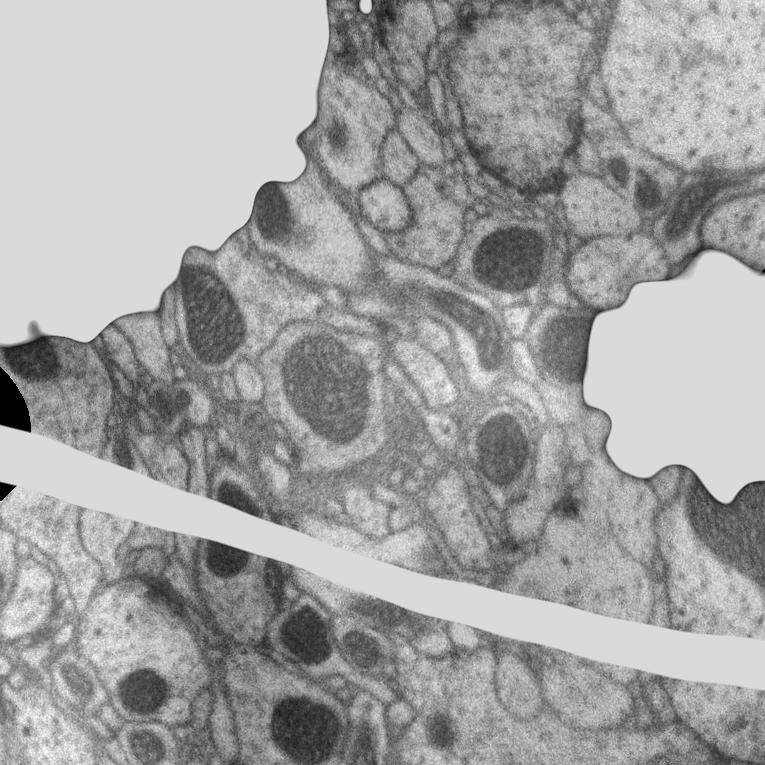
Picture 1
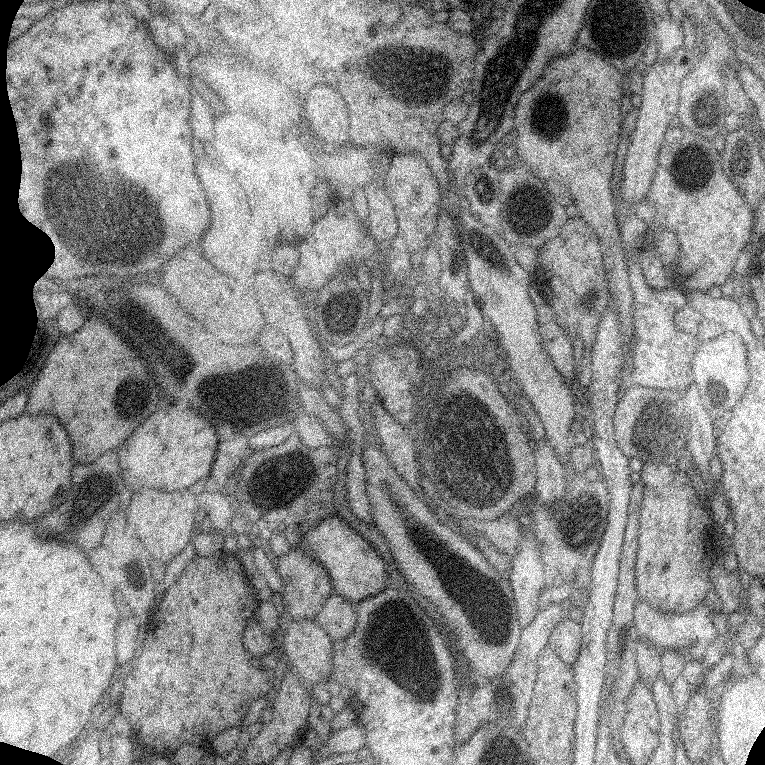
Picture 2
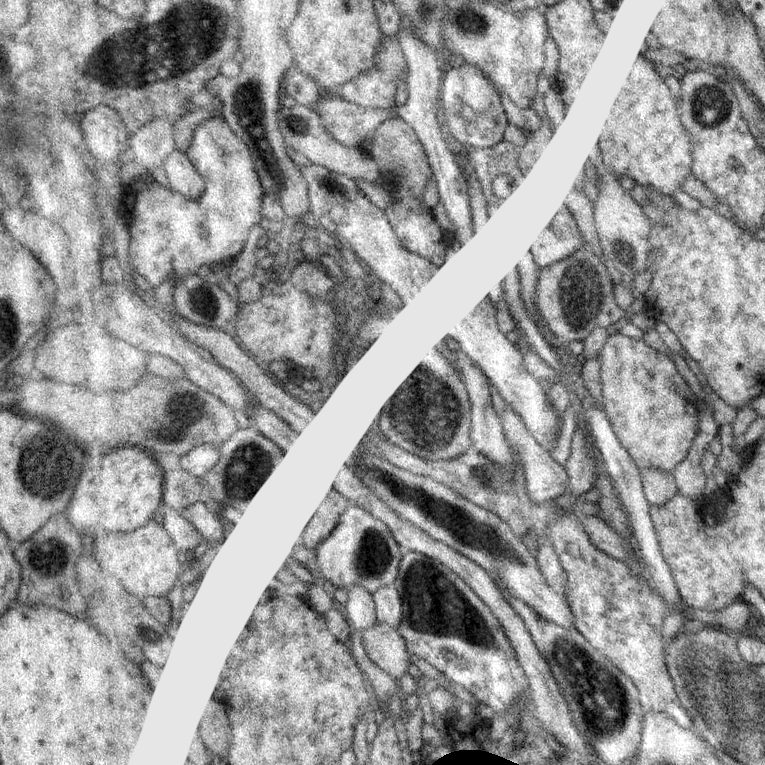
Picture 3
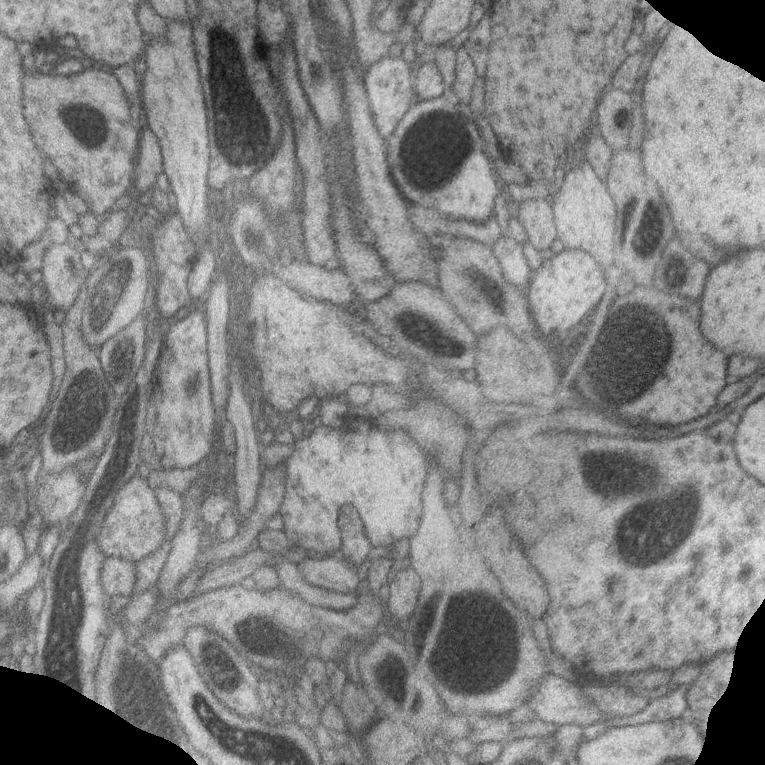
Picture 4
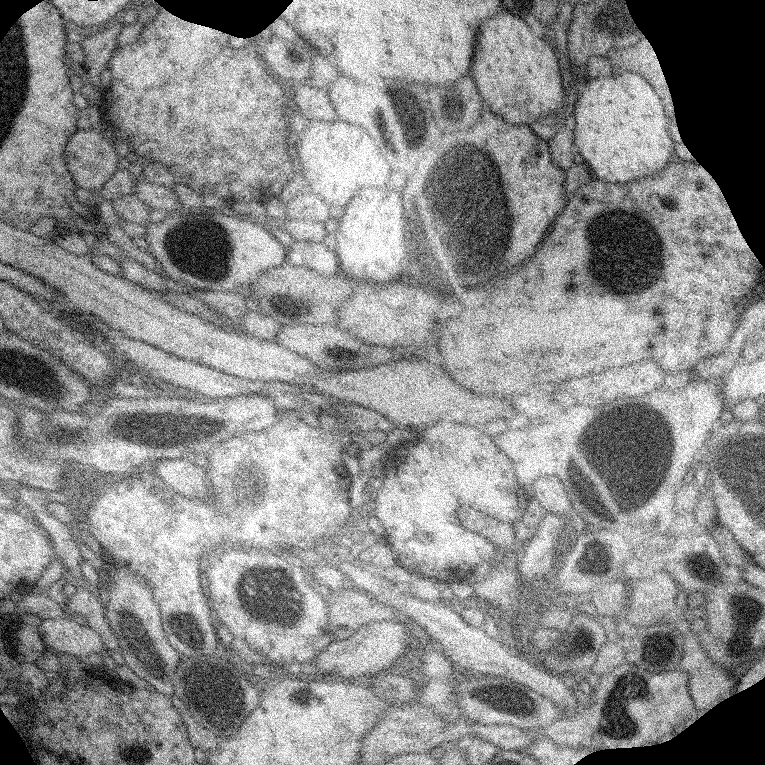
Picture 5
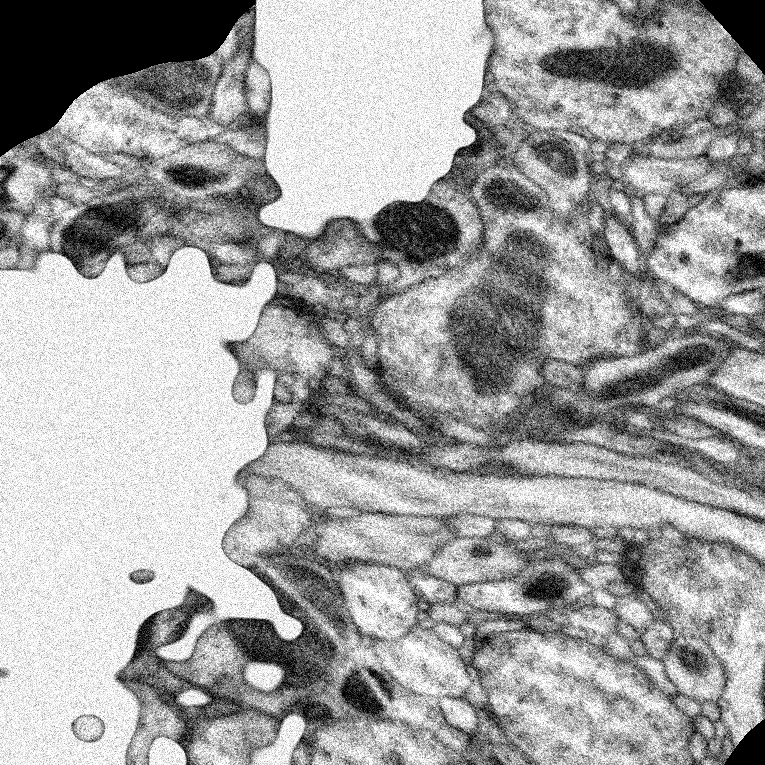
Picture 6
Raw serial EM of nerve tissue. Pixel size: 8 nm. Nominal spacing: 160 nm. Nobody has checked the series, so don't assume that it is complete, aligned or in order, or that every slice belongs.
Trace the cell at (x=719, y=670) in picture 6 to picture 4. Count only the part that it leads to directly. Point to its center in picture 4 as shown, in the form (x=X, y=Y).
(x=447, y=12)

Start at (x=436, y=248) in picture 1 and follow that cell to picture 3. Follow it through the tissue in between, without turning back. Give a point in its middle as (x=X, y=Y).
(x=362, y=607)

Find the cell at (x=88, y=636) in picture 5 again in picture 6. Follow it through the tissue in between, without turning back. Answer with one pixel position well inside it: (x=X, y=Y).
(x=655, y=173)

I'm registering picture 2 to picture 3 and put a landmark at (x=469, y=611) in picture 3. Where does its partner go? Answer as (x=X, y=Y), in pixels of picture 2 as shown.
(x=427, y=666)

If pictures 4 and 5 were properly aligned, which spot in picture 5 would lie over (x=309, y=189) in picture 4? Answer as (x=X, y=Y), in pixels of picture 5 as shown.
(x=156, y=354)

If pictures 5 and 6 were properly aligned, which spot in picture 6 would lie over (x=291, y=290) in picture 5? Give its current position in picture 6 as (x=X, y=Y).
(x=455, y=564)

